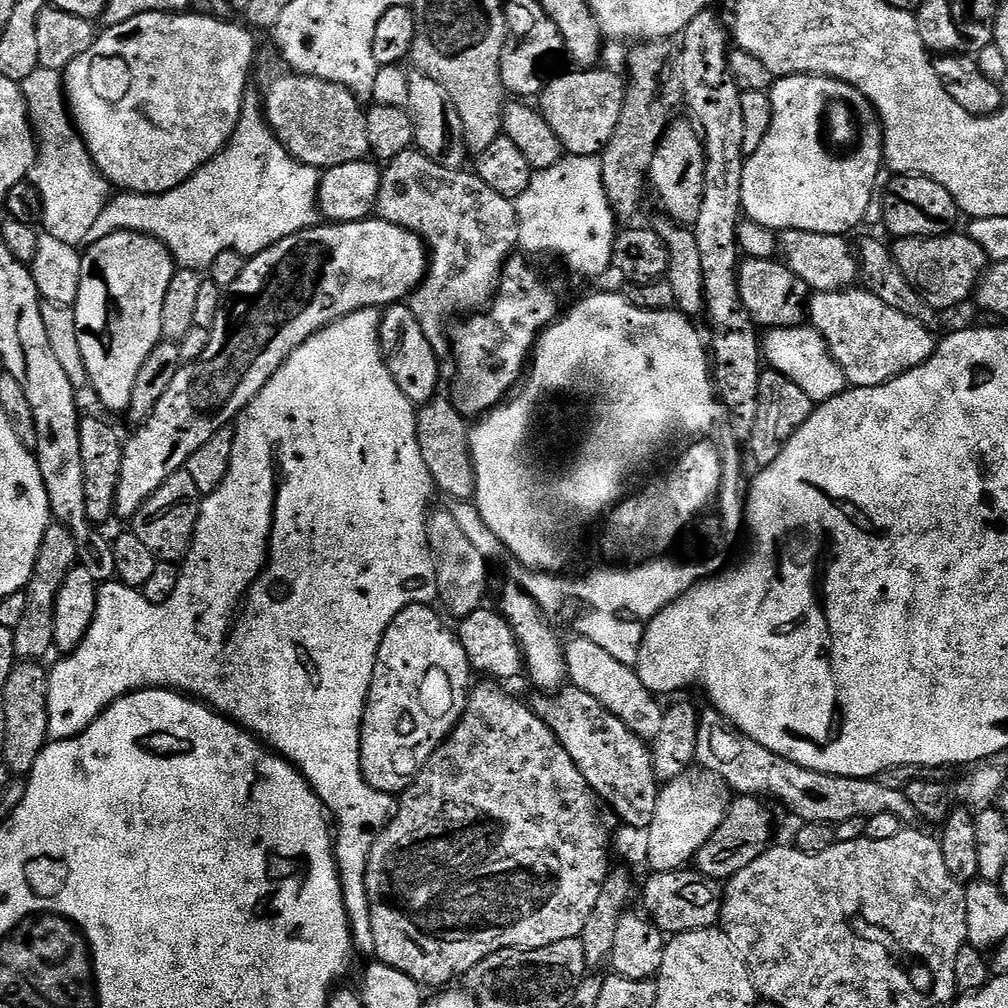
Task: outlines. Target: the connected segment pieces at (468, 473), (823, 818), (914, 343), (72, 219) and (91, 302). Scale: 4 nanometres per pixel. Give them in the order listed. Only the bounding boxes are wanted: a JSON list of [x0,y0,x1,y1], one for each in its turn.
[[416,394,476,501],[696,710,917,826],[806,290,934,388],[22,67,108,245],[74,232,177,413]]

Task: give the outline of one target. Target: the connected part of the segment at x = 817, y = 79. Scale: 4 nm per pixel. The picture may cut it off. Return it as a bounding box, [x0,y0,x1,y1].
[742,76,884,236]

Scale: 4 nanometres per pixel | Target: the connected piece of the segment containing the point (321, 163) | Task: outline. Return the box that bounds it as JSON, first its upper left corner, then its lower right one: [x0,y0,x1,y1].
[262,70,369,169]

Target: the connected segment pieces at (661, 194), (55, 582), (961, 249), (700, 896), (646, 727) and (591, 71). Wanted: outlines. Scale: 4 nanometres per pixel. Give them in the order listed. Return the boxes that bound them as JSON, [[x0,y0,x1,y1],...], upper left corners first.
[[647,119,704,225],[12,523,77,662],[894,234,990,310],[644,868,723,935],[564,636,665,742],[538,66,625,157]]

